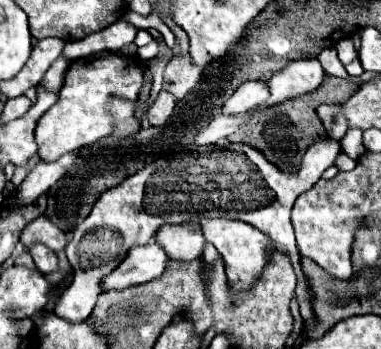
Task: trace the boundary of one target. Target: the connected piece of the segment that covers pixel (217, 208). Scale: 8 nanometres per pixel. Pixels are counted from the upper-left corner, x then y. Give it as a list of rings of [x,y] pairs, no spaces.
[[[315,141],[305,151],[297,173],[281,171],[277,165],[267,161],[259,149],[243,143],[231,149],[217,147],[215,151],[185,151],[183,157],[175,155],[169,161],[159,159],[159,167],[143,167],[113,189],[107,189],[93,205],[89,217],[77,225],[73,241],[65,247],[69,263],[75,269],[75,277],[73,283],[63,291],[53,311],[69,321],[87,319],[99,297],[99,281],[111,273],[119,261],[123,261],[131,245],[147,245],[157,233],[159,225],[197,221],[201,217],[231,217],[263,231],[277,247],[287,251],[297,275],[295,293],[301,305],[301,315],[305,319],[305,327],[313,329],[317,325],[317,315],[313,309],[315,293],[301,267],[301,255],[291,225],[291,209],[295,199],[309,191],[321,179],[321,173],[327,167],[335,165],[339,153],[339,141]]]

